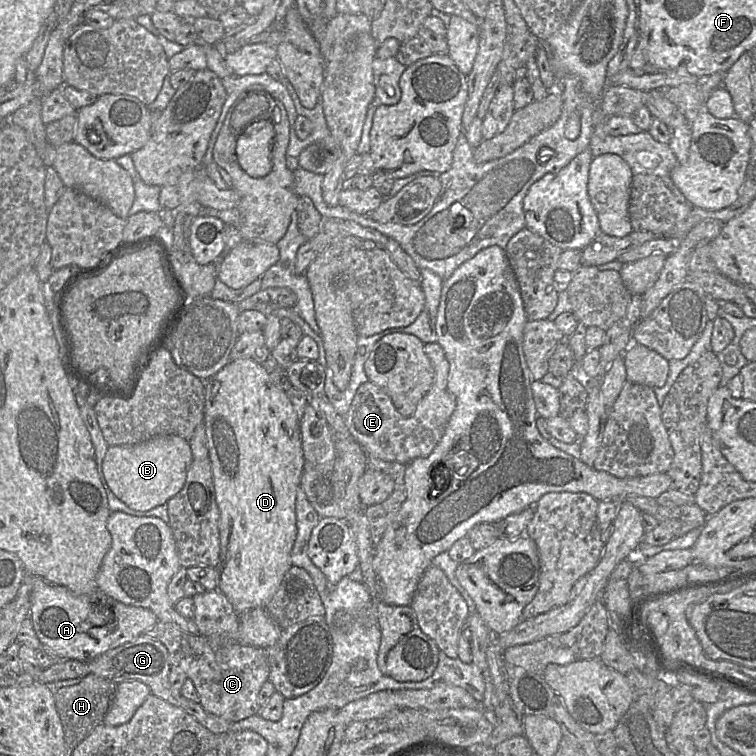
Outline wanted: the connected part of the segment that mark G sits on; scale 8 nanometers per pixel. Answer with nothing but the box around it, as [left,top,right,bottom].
[88,635,233,733]

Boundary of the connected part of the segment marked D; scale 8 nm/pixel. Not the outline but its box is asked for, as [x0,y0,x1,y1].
[204,359,305,614]

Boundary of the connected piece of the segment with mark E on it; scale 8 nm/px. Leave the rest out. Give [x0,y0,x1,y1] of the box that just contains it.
[344,342,456,464]

